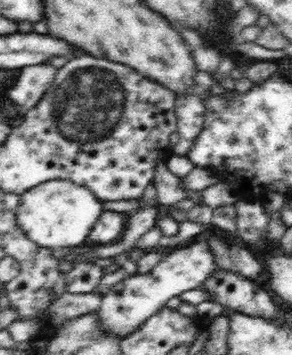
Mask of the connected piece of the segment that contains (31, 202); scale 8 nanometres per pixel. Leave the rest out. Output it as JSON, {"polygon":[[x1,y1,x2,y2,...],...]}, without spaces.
{"polygon":[[50,180,20,195,16,220,23,233,42,248,74,248,88,245,86,238,104,208,88,188,68,180]]}

